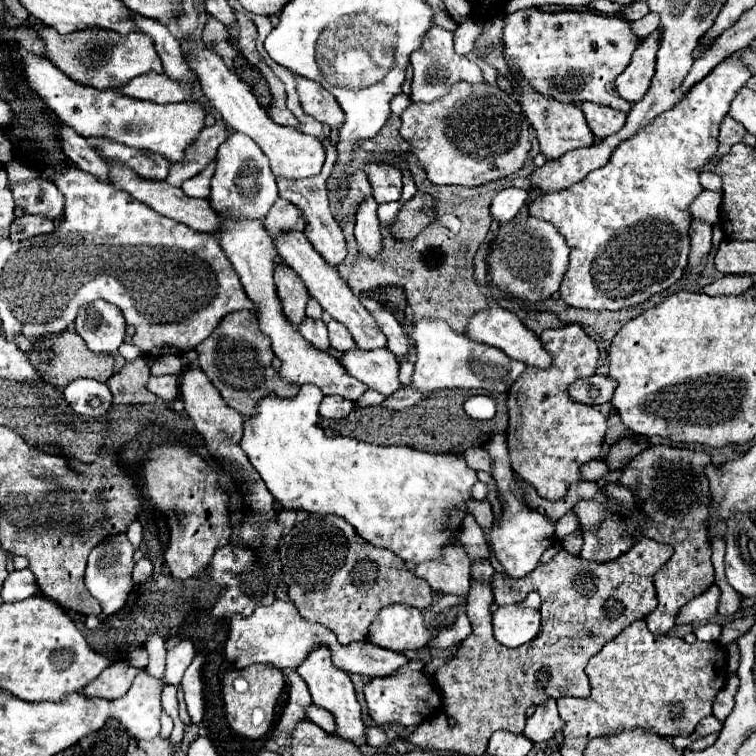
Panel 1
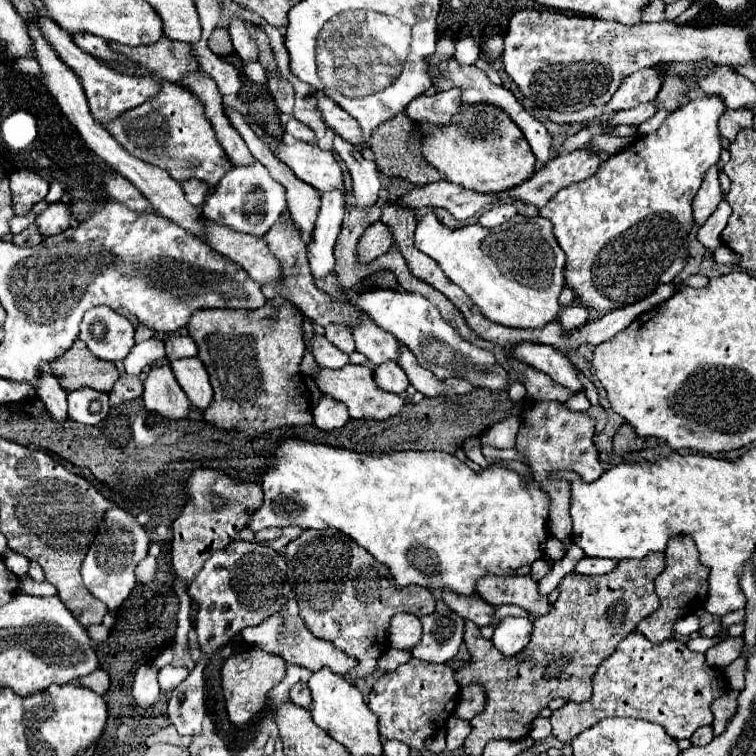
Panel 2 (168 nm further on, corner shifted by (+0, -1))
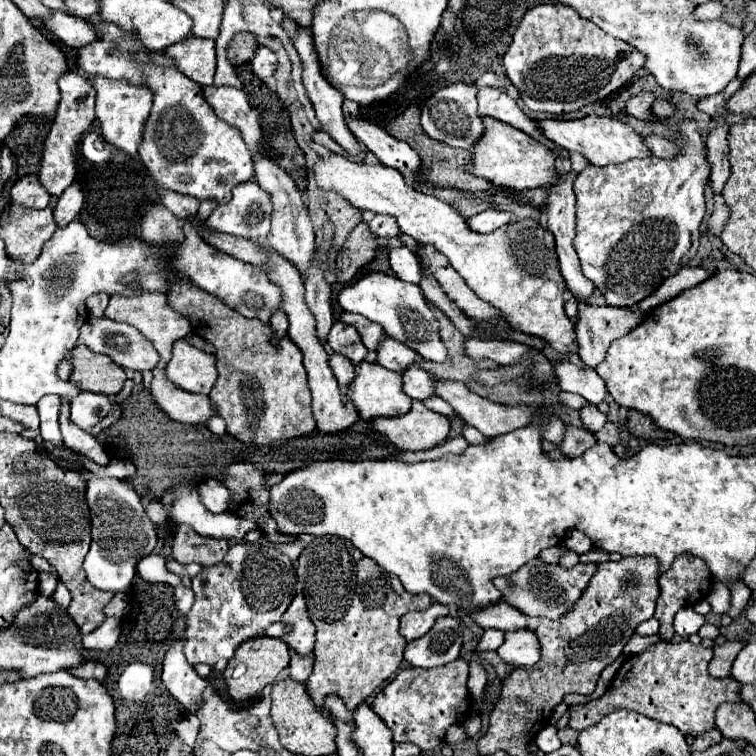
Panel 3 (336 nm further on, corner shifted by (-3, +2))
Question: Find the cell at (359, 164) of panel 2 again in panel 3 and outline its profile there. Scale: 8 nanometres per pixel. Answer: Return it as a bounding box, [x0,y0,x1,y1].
[280,15,366,157]

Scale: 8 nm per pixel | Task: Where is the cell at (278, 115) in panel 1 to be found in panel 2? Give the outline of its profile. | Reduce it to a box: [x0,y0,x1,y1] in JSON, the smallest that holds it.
[285,116,317,142]

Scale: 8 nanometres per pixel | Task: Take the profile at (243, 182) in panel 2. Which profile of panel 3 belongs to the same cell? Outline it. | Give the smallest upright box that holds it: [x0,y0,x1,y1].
[204,181,272,241]

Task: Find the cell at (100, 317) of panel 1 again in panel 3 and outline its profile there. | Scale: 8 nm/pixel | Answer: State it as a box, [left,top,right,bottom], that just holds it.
[80,317,160,371]

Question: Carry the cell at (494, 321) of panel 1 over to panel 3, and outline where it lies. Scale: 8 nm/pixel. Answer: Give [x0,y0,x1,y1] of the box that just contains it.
[556,363,606,405]

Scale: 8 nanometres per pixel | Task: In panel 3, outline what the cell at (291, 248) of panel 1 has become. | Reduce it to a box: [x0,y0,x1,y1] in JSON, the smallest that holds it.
[376,337,416,373]

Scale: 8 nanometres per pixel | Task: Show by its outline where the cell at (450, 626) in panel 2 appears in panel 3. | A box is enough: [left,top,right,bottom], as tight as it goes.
[404,617,462,669]

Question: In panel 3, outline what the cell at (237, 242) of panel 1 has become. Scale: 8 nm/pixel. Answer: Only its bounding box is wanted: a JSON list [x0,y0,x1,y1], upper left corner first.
[348,361,412,419]

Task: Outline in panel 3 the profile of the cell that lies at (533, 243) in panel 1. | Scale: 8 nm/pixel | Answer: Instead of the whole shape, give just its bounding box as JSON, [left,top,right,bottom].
[314,155,578,355]

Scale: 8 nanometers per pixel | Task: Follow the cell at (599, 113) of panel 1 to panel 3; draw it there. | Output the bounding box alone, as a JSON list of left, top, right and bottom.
[652,99,676,119]

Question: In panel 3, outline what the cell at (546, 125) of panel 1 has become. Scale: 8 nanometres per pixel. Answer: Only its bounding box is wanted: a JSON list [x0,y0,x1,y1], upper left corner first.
[644,135,680,159]

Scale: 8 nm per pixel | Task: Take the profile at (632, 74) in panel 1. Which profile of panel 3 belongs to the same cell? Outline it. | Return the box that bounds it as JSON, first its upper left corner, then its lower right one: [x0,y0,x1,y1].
[626,91,656,121]

